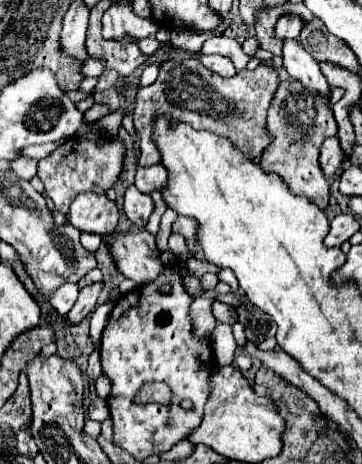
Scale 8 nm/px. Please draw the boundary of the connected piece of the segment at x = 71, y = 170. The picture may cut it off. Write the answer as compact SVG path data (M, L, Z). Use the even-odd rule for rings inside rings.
M85 123L85 127L85 135L67 139L51 155L43 157L37 165L37 175L45 185L45 193L61 213L69 211L69 205L79 193L93 191L97 195L105 195L107 189L113 189L119 183L119 177L123 173L127 157L125 143L117 137L103 135L99 127L95 127L95 123Z

